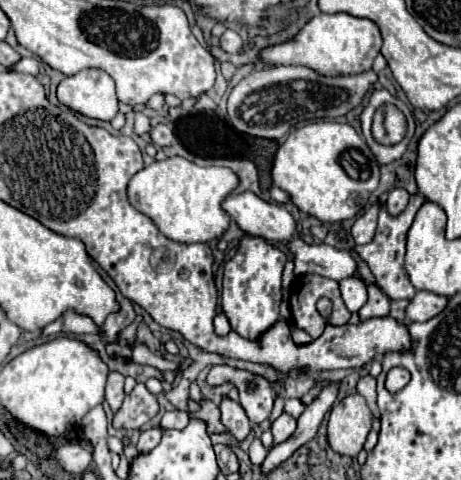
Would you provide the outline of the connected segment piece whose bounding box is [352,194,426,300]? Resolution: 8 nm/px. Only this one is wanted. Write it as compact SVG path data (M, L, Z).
M422 194L410 196L410 202L408 202L406 210L400 212L398 216L390 216L388 210L382 206L380 208L380 218L378 218L378 230L376 230L374 240L370 244L366 244L366 246L354 246L352 248L370 266L370 270L374 272L374 276L378 280L378 286L392 300L402 300L402 298L412 300L414 294L416 294L414 286L408 280L406 268L404 268L404 252L406 252L406 234L408 234L408 230L410 230L410 226L414 222L414 216L416 216L418 208L424 204L424 200L426 198Z

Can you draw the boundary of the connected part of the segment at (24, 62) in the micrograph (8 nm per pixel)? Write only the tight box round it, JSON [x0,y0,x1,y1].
[12,58,38,76]

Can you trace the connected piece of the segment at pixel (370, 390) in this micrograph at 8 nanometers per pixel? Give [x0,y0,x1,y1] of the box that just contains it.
[356,376,380,418]

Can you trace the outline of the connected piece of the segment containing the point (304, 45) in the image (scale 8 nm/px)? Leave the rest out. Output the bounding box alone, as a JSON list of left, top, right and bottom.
[262,14,382,76]

